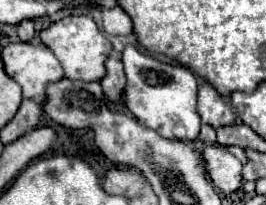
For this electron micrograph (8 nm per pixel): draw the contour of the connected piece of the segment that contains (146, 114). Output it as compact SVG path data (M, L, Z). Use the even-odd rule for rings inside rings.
M126 45L124 47L124 51L122 51L122 63L124 63L124 73L126 73L126 79L128 79L128 85L126 85L126 89L124 89L124 103L126 103L126 107L128 107L128 111L140 121L140 123L144 123L146 127L150 127L150 129L154 129L154 131L158 131L162 137L166 137L166 139L182 139L182 141L194 141L196 137L198 137L198 133L200 133L200 115L198 115L198 111L196 111L196 91L198 91L198 83L196 83L196 76L190 69L185 66L179 64L171 64L171 65L150 65L148 63L148 59L152 59L152 57L146 57L144 53L140 53L134 45ZM150 69L154 69L154 71L158 71L164 79L166 79L166 83L162 83L160 85L160 95L156 95L156 99L158 99L158 103L154 103L154 95L146 95L146 73L150 71Z

